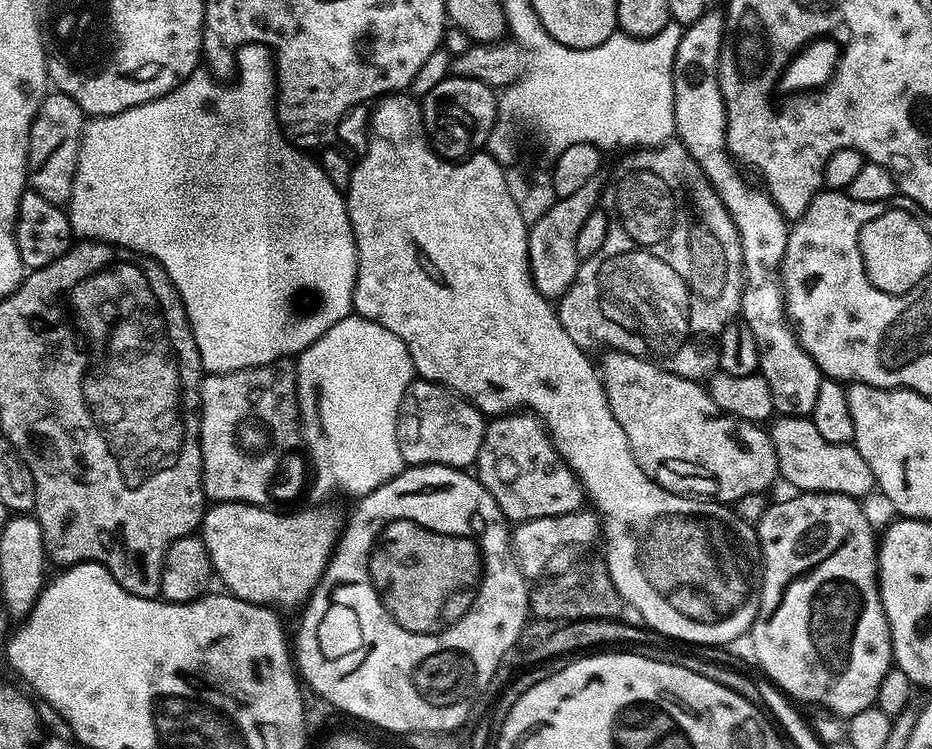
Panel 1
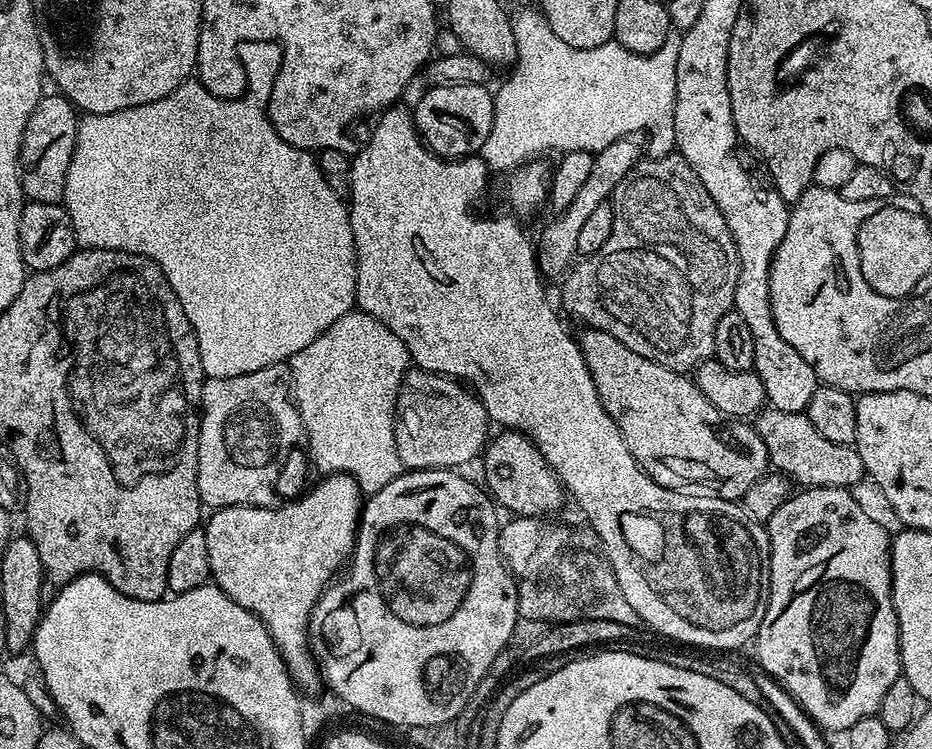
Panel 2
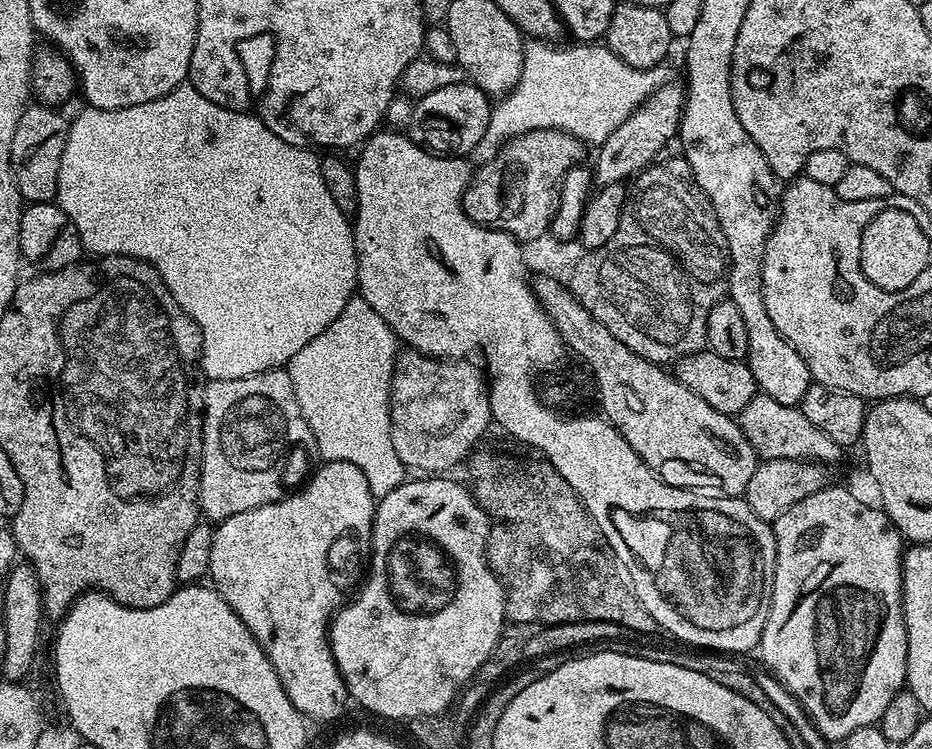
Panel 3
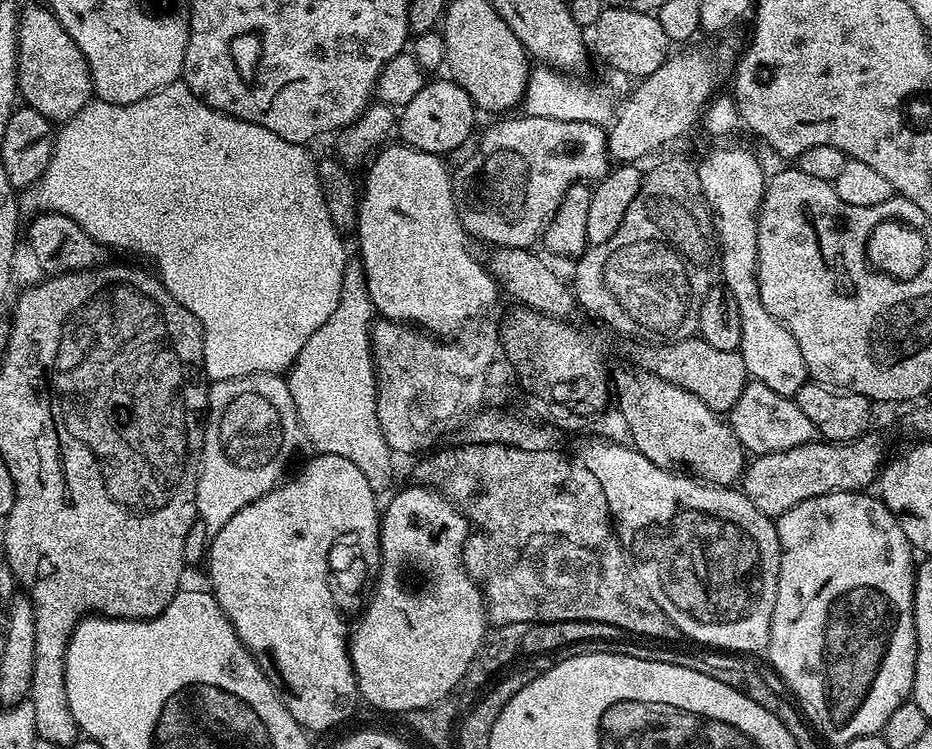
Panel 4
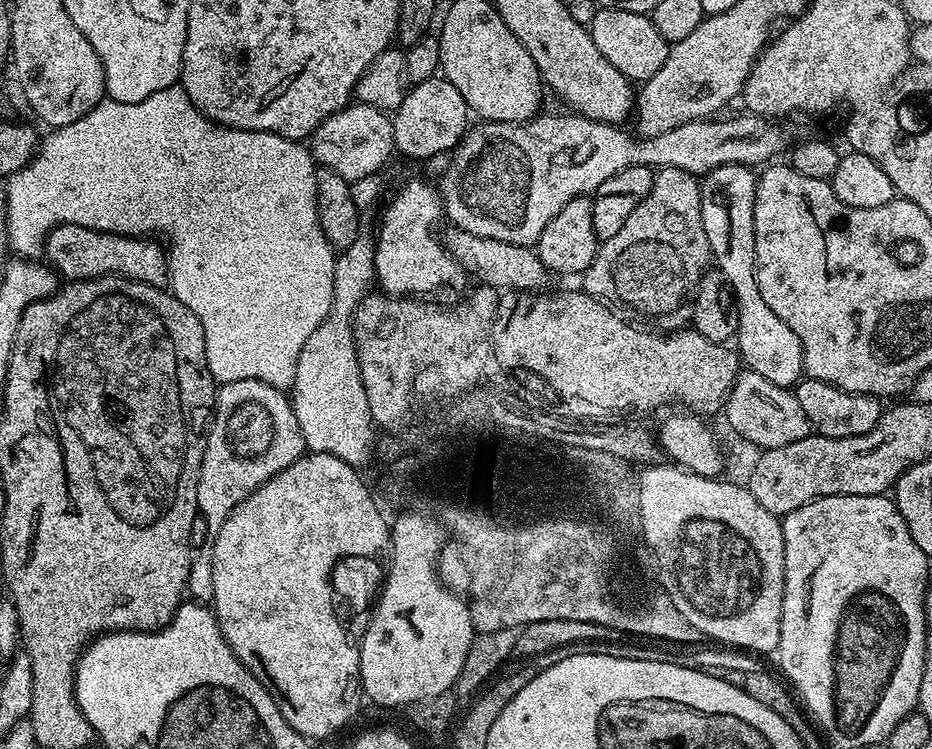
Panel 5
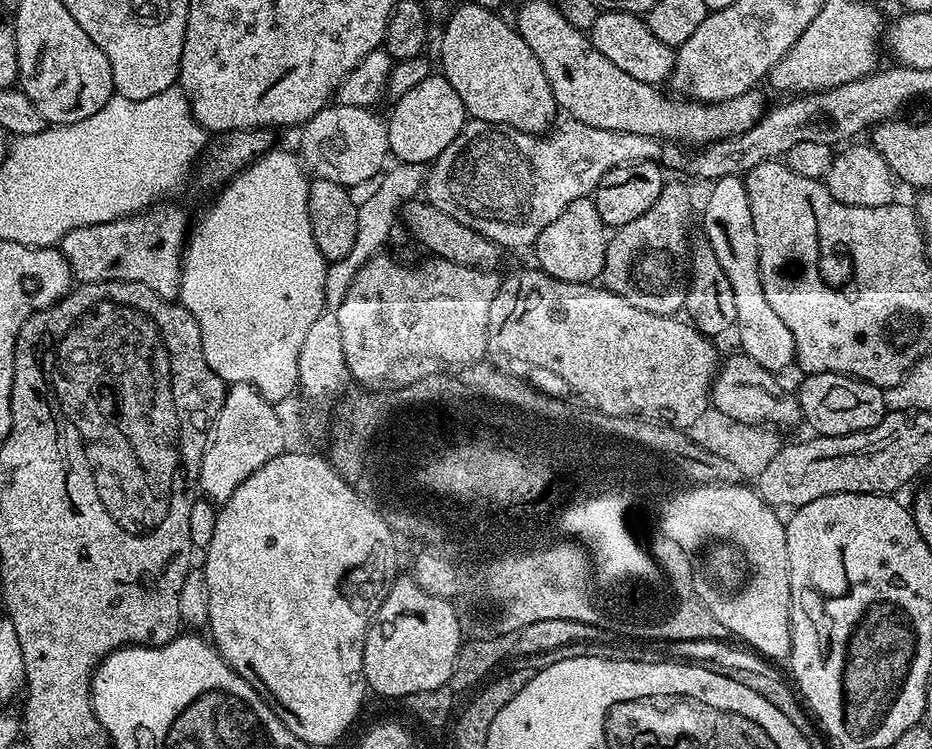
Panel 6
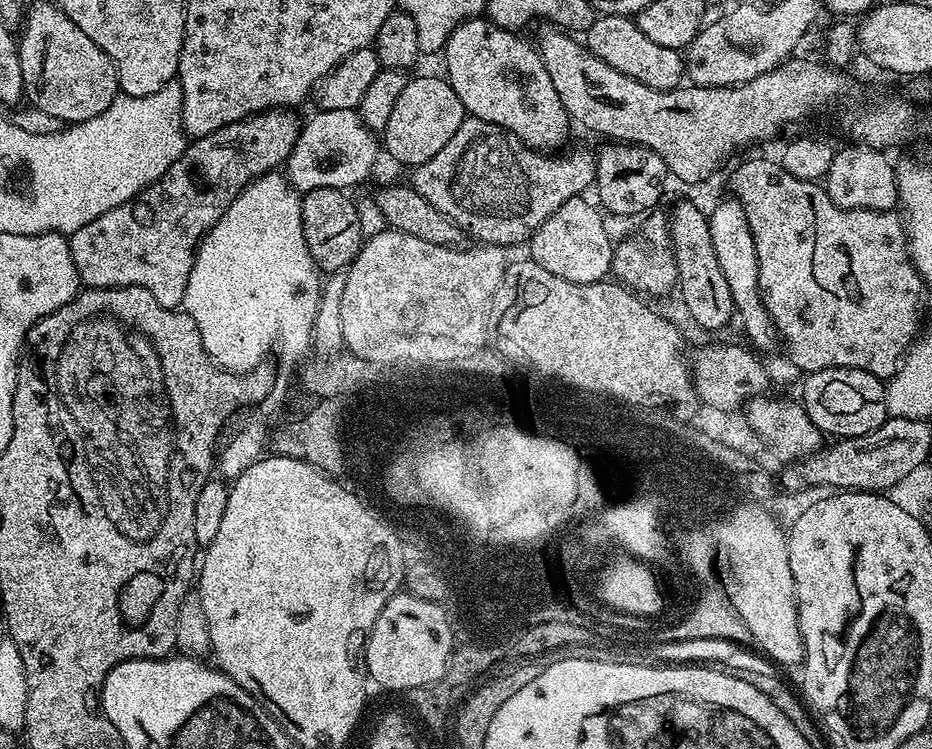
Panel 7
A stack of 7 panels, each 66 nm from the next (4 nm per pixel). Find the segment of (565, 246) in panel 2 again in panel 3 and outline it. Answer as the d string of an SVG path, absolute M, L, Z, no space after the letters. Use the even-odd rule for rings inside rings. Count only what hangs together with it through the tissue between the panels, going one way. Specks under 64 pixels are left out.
M665 82L655 88L646 99L632 111L630 118L606 138L604 144L595 149L594 180L597 185L624 184L629 178L644 171L661 155L668 139L675 137L680 131L680 116L684 113L685 85Z

